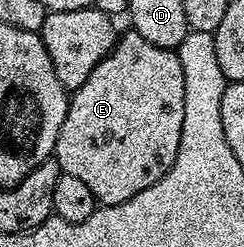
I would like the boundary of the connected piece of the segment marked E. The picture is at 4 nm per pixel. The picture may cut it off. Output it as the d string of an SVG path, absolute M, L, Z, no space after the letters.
M127 31L124 37L122 34L116 40L109 55L105 55L105 59L101 59L101 63L97 63L97 67L93 67L89 79L85 79L85 83L81 83L81 87L70 94L65 123L61 123L61 135L57 135L53 159L59 164L62 172L73 175L76 179L82 179L89 187L89 191L93 191L96 202L100 206L125 203L125 199L133 199L133 195L137 195L137 191L145 191L145 187L153 187L153 183L157 183L161 179L161 175L165 175L165 171L169 171L169 167L173 167L173 159L177 159L177 147L181 147L181 123L184 119L185 75L181 75L181 59L178 52L173 49L153 47L153 43L141 39L141 35Z

